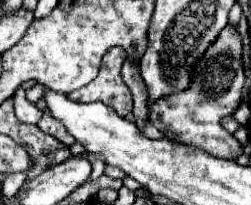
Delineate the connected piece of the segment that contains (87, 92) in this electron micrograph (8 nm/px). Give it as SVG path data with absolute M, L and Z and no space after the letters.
M113 46L105 52L101 70L93 82L69 94L71 100L77 102L105 102L107 106L115 108L119 116L127 116L133 110L133 96L129 86L121 78L121 66L127 60L123 48Z

